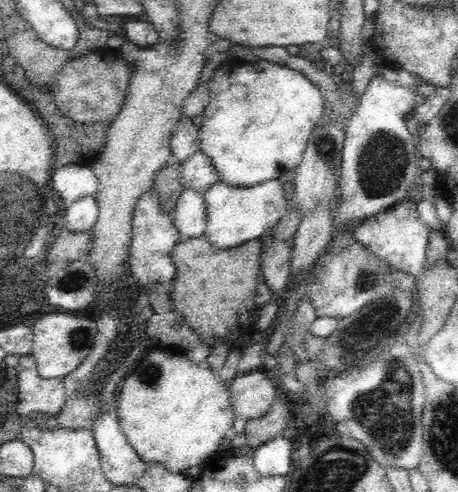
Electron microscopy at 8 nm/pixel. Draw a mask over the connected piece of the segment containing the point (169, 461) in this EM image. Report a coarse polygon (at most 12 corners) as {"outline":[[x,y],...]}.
{"outline":[[153,350],[122,382],[122,433],[174,473],[235,417],[219,374]]}

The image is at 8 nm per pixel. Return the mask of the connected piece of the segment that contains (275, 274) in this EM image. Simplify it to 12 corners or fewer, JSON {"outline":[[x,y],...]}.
{"outline":[[268,235],[263,241],[261,273],[272,296],[291,278],[294,237]]}

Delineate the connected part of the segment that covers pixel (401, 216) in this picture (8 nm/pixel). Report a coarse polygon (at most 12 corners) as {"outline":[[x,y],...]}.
{"outline":[[397,202],[352,225],[390,267],[418,277],[430,229],[417,202]]}

